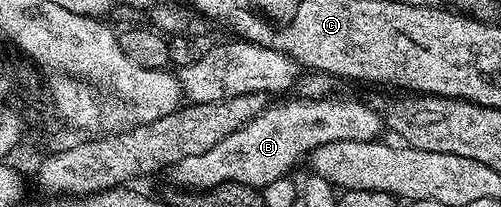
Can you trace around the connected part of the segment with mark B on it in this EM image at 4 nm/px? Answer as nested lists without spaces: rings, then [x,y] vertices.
[[[331,94],[315,100],[282,98],[279,104],[271,103],[248,123],[240,126],[204,154],[192,154],[173,165],[174,180],[182,190],[205,190],[221,184],[243,184],[266,190],[269,184],[277,185],[298,163],[305,161],[316,146],[328,142],[364,142],[377,140],[383,134],[384,120],[374,113],[370,104],[354,96]]]

